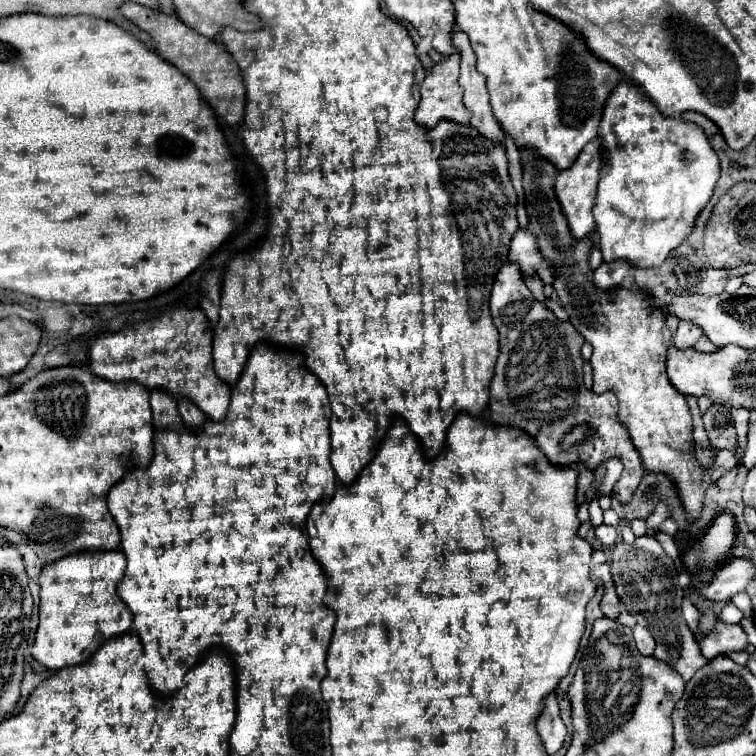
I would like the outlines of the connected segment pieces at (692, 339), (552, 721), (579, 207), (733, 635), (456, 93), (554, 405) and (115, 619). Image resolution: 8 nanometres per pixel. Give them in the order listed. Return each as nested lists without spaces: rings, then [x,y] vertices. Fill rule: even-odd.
[[[680,322],[678,332],[674,336],[674,344],[676,344],[676,348],[690,348],[696,344],[696,340],[700,336],[704,336],[700,326],[696,326],[694,322]]]
[[[552,692],[546,700],[544,700],[544,712],[538,718],[538,732],[542,736],[542,742],[546,746],[548,754],[554,754],[562,748],[564,736],[566,736],[566,726],[560,718],[560,706],[558,706],[558,698],[556,692]]]
[[[600,138],[588,142],[582,152],[578,154],[578,158],[574,160],[574,164],[566,170],[560,170],[558,178],[556,178],[556,196],[560,200],[560,206],[562,206],[562,212],[566,214],[568,218],[568,224],[570,224],[570,230],[572,230],[572,236],[574,238],[584,238],[588,234],[594,232],[594,218],[592,218],[592,198],[596,194],[596,182],[600,178],[600,168],[602,168],[602,162],[604,162],[604,152],[602,152],[602,142]]]
[[[722,620],[716,622],[708,638],[700,642],[700,650],[706,658],[714,658],[718,654],[728,652],[744,652],[748,648],[748,636],[740,624],[724,624]]]
[[[452,54],[428,72],[424,82],[420,84],[422,100],[416,110],[416,122],[424,126],[434,126],[436,120],[448,118],[460,124],[468,124],[472,112],[464,108],[462,90],[458,84],[458,66],[460,54]]]
[[[508,262],[494,278],[492,286],[492,296],[490,296],[490,314],[494,320],[494,326],[500,332],[500,356],[496,362],[496,374],[490,382],[490,404],[488,404],[488,416],[496,424],[514,424],[528,434],[532,434],[538,442],[538,448],[552,458],[552,462],[558,464],[574,464],[582,462],[590,470],[594,470],[600,462],[620,456],[624,460],[624,472],[620,480],[614,484],[614,492],[620,498],[620,502],[628,502],[630,496],[634,494],[636,486],[640,484],[642,478],[642,458],[636,446],[632,444],[630,434],[626,432],[628,428],[620,424],[618,420],[618,398],[612,392],[604,394],[594,394],[586,390],[582,382],[582,356],[580,348],[584,344],[584,338],[576,334],[576,328],[570,322],[560,322],[552,310],[548,310],[542,302],[534,298],[534,294],[528,290],[524,276],[520,272],[518,262]],[[576,426],[588,426],[590,434],[580,446],[572,446],[562,450],[560,440],[562,436],[570,434],[572,428]]]
[[[120,550],[68,554],[42,568],[40,626],[32,646],[32,656],[42,666],[62,670],[86,662],[106,640],[130,630],[132,612],[116,594],[116,582],[120,582],[124,570],[126,558]]]

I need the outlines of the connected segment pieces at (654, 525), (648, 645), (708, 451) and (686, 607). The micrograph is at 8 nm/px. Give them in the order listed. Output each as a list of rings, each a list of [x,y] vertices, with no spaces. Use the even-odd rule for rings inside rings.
[[[660,500],[656,504],[656,508],[652,510],[652,514],[646,518],[646,534],[654,534],[658,530],[658,526],[670,518],[670,508],[666,504],[666,500]]]
[[[636,626],[636,628],[634,628],[634,640],[636,640],[636,648],[638,648],[640,654],[652,656],[656,642],[654,642],[652,634],[650,634],[644,626]]]
[[[692,444],[692,452],[696,456],[696,460],[702,464],[702,466],[712,466],[714,464],[714,450],[712,448],[702,448],[700,444]]]
[[[688,598],[682,600],[682,614],[684,614],[684,620],[686,620],[686,624],[690,626],[690,630],[696,634],[696,626],[698,626],[700,612],[698,612],[698,608],[696,608]]]

